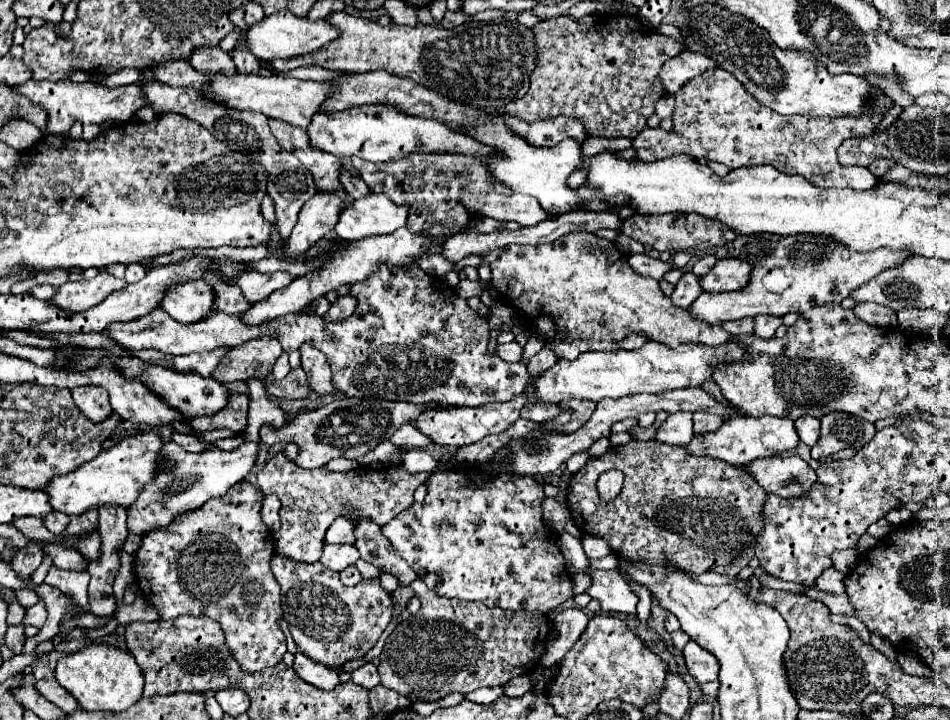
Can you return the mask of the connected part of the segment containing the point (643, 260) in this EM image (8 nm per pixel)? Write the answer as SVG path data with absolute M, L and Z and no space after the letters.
M645 253L641 255L629 255L629 265L635 273L643 275L643 277L651 277L655 281L661 281L663 275L671 269L671 263L663 263L661 259L653 259Z

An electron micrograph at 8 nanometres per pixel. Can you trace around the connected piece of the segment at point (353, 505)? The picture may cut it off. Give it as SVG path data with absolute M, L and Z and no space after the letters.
M283 453L271 457L261 473L257 475L259 489L269 495L273 493L281 501L281 529L275 535L275 549L285 557L293 557L295 561L317 561L323 553L325 531L333 523L333 519L345 515L355 521L369 519L383 527L397 513L413 505L413 491L419 485L425 485L427 479L437 471L449 471L449 463L441 463L431 473L407 473L403 465L389 465L383 469L373 467L357 467L345 473L335 473L325 467L317 469L297 469L293 461L289 461Z

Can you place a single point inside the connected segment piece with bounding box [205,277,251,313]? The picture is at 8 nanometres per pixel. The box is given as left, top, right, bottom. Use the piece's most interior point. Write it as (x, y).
(230, 299)

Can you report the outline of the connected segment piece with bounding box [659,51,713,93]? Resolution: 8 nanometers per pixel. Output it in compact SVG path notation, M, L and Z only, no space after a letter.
M683 51L663 65L663 69L659 71L659 79L667 93L677 93L683 81L689 81L689 77L695 77L697 73L703 73L711 67L713 61L709 61L709 57L701 57L701 53Z

